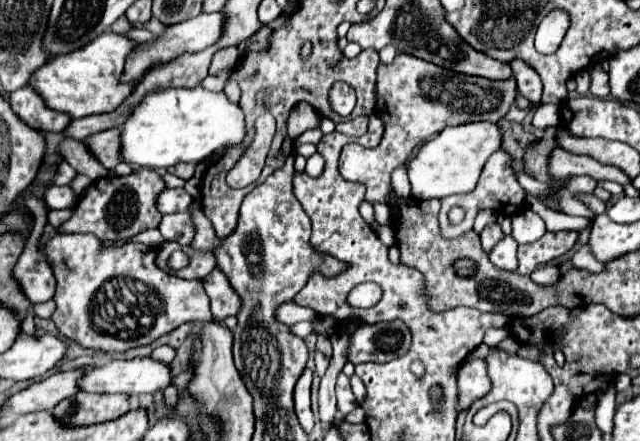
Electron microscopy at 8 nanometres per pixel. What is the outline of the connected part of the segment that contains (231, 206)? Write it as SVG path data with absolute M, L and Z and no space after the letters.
M231 149L217 165L211 165L203 177L203 209L213 223L217 237L227 237L235 229L241 201L251 189L255 189L255 183L245 189L233 189L225 183L225 175L239 159L241 149Z

